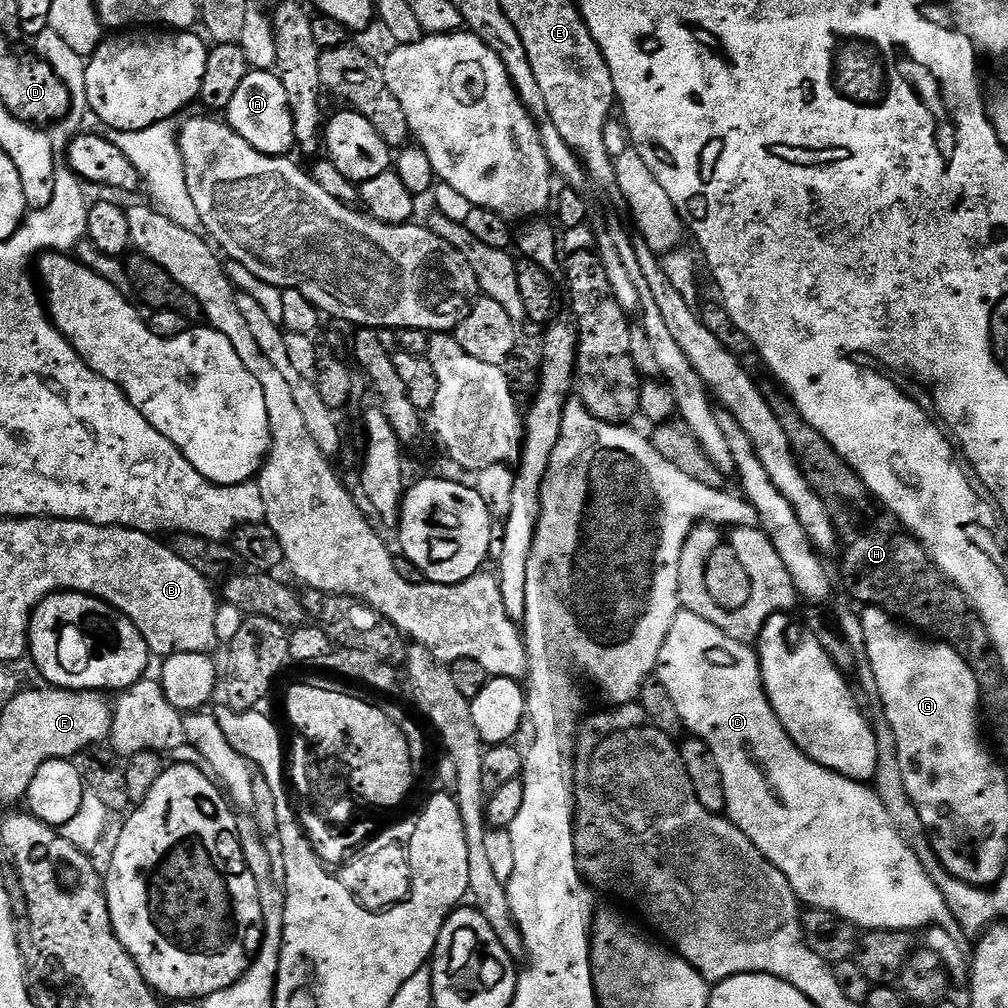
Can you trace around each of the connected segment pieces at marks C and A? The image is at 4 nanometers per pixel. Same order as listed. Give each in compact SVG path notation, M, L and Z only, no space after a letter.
M682 610L674 618L674 626L670 626L670 634L666 634L666 642L662 642L662 654L658 654L654 676L660 680L662 686L670 694L670 699L674 702L678 714L681 715L685 729L702 742L706 742L706 746L710 746L710 754L714 754L714 762L718 762L718 770L722 770L722 786L726 790L728 819L738 826L738 830L742 830L742 834L746 834L746 838L750 838L750 842L754 842L754 846L758 846L758 850L762 850L762 854L771 864L778 866L778 870L782 870L782 874L786 874L790 886L796 892L797 900L803 902L808 908L821 908L838 914L842 919L849 920L851 924L855 924L861 930L881 928L895 932L912 932L917 930L916 928L927 930L935 926L944 928L950 933L957 931L956 920L950 914L950 906L946 906L942 894L926 874L922 862L918 862L914 850L910 850L910 846L906 846L906 842L898 834L894 822L890 822L890 814L886 814L886 806L882 806L875 787L858 780L848 780L837 772L815 764L792 741L790 734L782 726L778 714L774 714L772 703L768 701L768 695L764 689L764 679L760 673L760 658L755 647L742 642L734 642L734 638L730 638L730 634L718 630L718 626L710 623L707 616L699 616Z
M249 71L246 78L242 78L242 86L238 86L230 106L226 109L226 122L254 150L267 156L287 157L290 150L297 147L294 134L294 118L291 117L290 104L286 98L285 87L275 71Z

